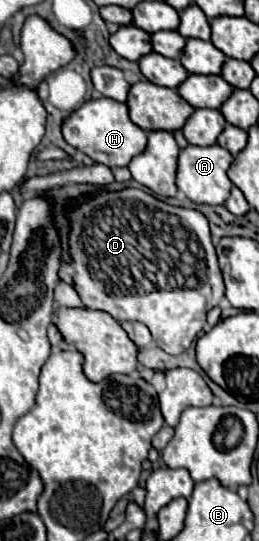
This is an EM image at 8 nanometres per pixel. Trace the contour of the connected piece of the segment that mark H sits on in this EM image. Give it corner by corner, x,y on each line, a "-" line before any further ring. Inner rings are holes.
99,98
99,100
87,100
81,108
73,110
61,124
61,132
67,144
71,144
73,148
81,150
83,154
87,154
89,158
93,158
95,162
101,162
109,168
117,168
117,166
127,166
127,162
135,156
141,154
147,146
147,134
135,126
127,114
127,106
121,102
115,102
113,98

